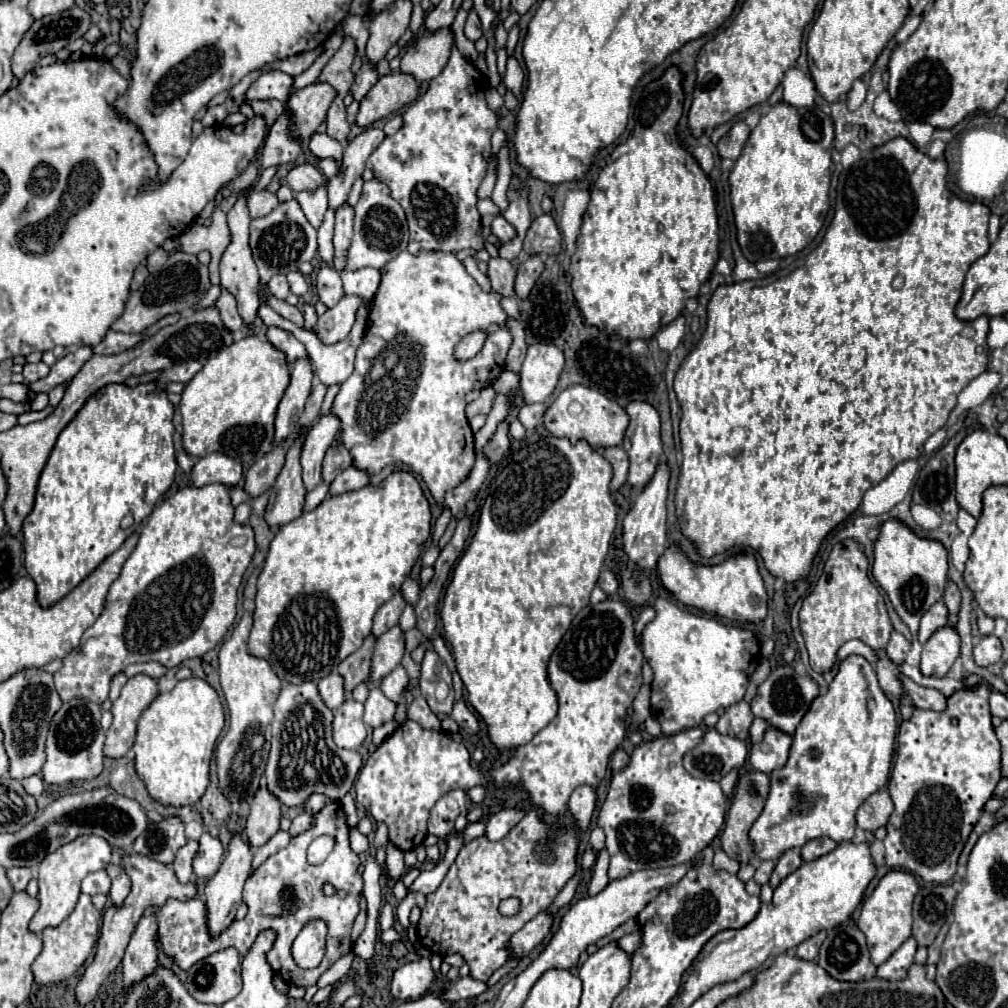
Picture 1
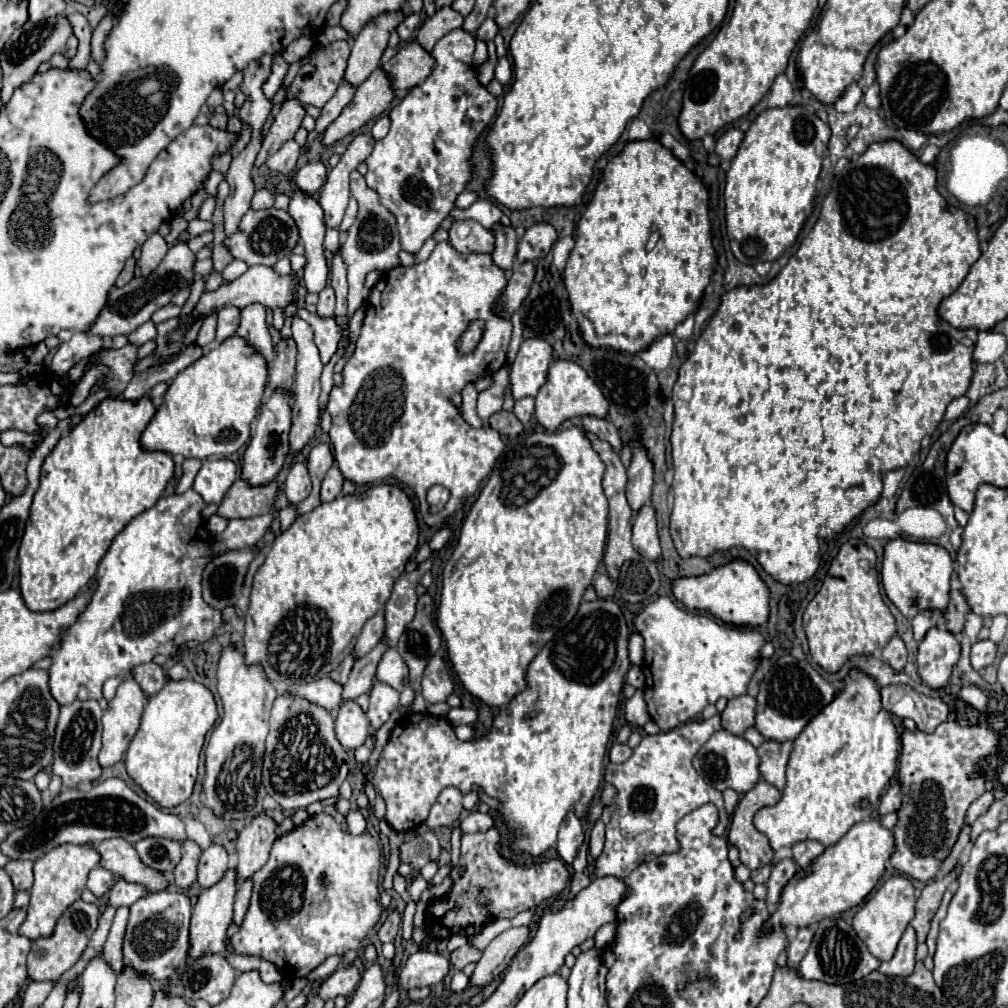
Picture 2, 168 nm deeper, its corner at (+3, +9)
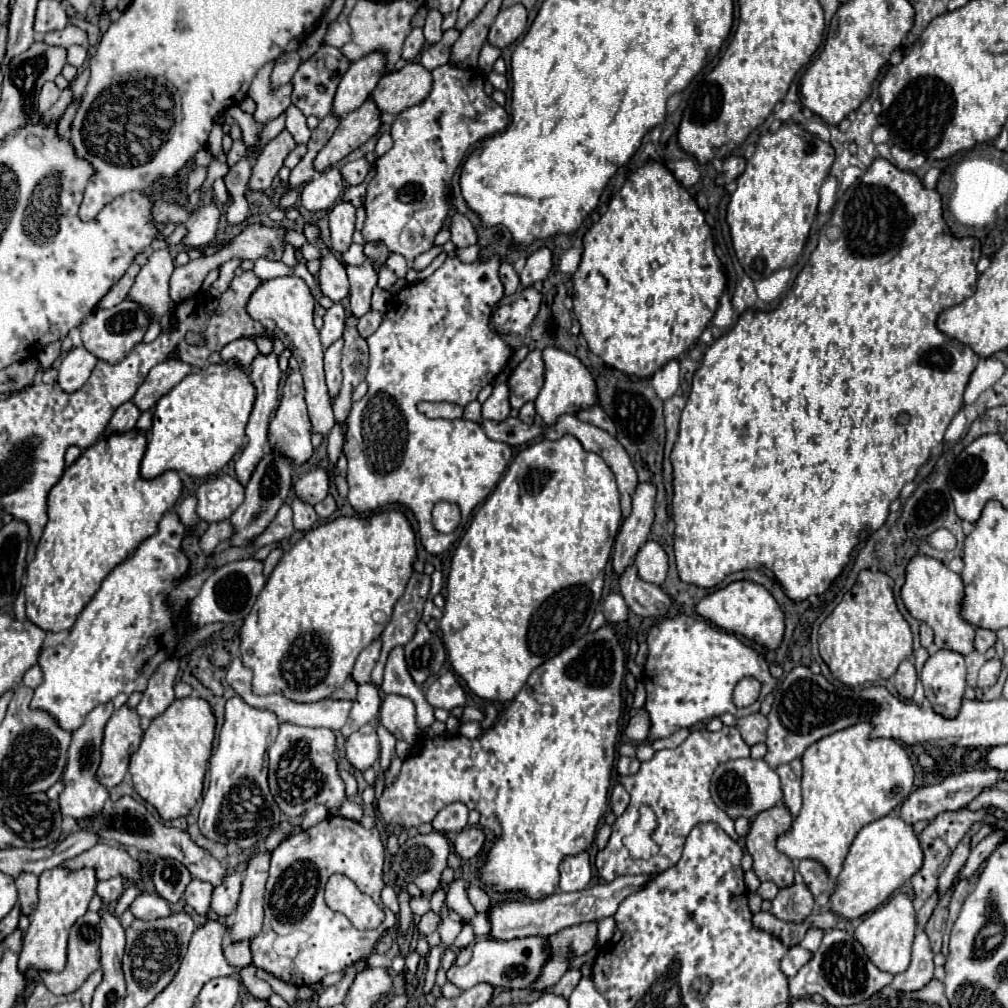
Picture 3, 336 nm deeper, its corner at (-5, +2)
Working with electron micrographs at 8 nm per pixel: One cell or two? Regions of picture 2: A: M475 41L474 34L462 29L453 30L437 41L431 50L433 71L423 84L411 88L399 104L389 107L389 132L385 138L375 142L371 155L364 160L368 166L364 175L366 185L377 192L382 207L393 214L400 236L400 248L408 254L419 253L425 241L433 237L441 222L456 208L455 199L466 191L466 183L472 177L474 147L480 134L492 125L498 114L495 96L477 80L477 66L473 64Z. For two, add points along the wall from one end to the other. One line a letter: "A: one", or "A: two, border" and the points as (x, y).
A: one

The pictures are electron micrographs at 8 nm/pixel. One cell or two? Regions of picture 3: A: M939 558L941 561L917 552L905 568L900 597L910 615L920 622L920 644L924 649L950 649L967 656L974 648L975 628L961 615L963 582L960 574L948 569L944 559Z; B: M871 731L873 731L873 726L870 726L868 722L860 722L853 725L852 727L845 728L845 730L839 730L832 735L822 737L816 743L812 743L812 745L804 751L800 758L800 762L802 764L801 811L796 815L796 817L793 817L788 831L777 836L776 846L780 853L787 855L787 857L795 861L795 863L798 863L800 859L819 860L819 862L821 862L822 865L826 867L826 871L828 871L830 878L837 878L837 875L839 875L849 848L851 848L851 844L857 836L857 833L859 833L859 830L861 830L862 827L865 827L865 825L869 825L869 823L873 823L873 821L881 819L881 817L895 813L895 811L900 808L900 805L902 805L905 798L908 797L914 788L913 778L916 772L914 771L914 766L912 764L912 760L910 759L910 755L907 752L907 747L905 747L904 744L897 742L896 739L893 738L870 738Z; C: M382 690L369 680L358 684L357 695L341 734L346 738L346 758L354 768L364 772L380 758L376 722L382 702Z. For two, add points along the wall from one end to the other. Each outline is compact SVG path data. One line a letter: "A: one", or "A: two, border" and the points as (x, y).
A: two, border (920, 622), (926, 622), (932, 628), (933, 646)
B: one
C: two, border (374, 725), (366, 723), (354, 730), (347, 738)

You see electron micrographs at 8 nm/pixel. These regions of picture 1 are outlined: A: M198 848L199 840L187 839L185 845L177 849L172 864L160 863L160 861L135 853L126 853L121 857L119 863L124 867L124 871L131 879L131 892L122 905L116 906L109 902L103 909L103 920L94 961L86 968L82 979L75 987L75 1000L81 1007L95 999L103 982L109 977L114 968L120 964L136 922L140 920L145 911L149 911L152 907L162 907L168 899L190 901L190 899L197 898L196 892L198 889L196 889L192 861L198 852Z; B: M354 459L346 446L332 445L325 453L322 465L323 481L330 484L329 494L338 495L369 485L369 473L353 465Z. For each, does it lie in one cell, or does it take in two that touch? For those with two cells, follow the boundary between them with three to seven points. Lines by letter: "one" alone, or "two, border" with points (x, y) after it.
A: two, border (172, 864), (172, 870), (182, 882), (193, 879)
B: two, border (352, 464), (344, 468), (331, 483)

